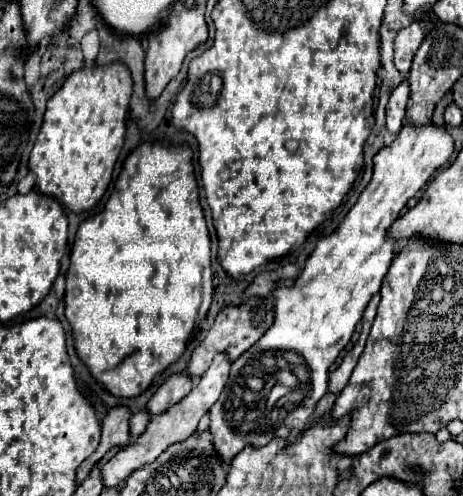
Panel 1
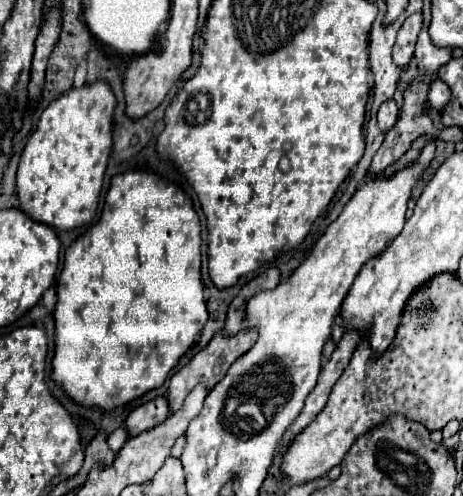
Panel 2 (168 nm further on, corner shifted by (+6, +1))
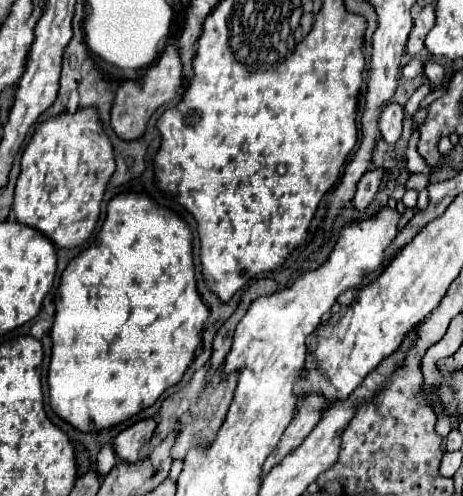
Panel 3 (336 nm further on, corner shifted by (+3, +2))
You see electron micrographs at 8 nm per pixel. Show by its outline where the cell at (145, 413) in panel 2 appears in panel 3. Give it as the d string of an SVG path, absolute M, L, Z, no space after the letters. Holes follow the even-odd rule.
M145 418L121 430L113 440L117 456L127 462L141 460L143 454L149 450L149 442L155 434L155 428L157 428L157 422L153 418Z

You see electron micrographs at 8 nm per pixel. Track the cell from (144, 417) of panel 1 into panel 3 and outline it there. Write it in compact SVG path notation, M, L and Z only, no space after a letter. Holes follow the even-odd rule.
M105 444L97 456L97 464L95 464L95 470L105 476L113 466L117 464L117 456L113 454L113 444Z

